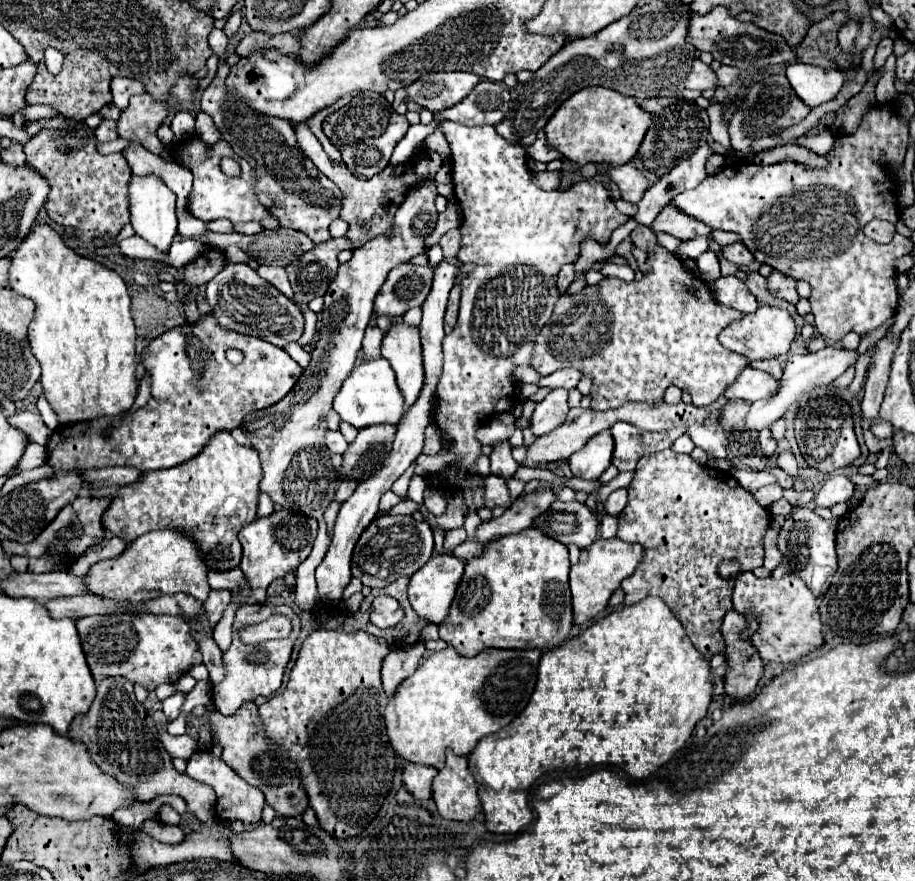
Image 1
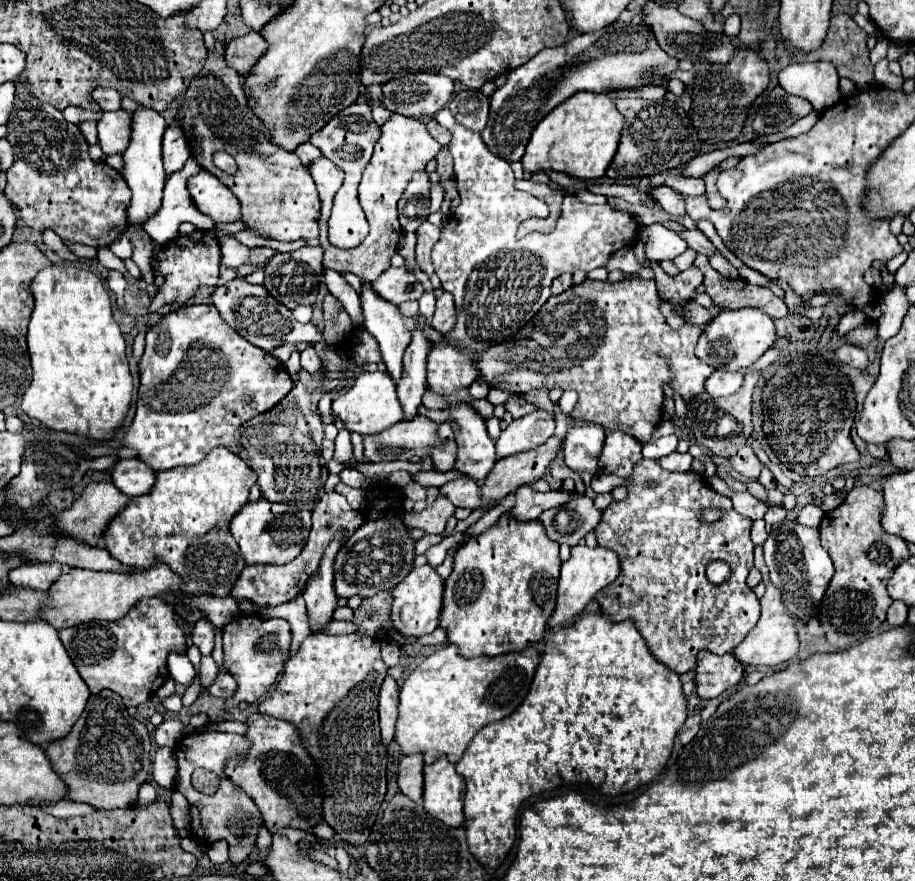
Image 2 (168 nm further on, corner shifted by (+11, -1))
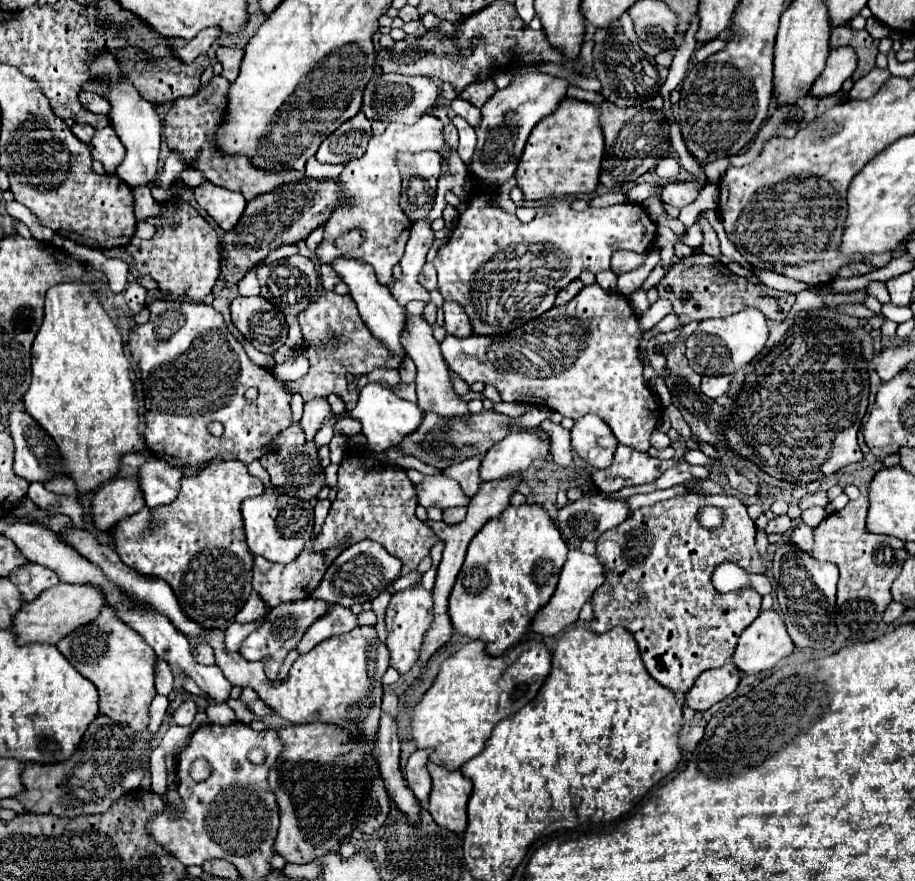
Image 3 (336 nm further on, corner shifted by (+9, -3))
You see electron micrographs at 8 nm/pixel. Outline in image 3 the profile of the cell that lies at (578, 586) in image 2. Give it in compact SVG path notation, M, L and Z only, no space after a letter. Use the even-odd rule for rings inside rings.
M571 549L569 557L563 565L563 571L559 575L559 585L551 597L551 603L547 603L539 615L533 619L531 629L535 633L541 635L557 635L559 631L563 631L567 625L575 623L579 619L579 611L585 605L585 601L591 599L591 595L595 593L597 587L601 587L601 583L605 581L605 569L603 563L599 563L599 559L595 555L587 555L579 549Z

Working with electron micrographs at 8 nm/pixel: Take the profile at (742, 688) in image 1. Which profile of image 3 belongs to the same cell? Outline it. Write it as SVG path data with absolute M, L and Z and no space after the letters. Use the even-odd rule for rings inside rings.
M725 663L719 669L707 669L699 675L695 685L685 693L685 701L695 711L705 711L729 697L739 685L739 669L735 663Z

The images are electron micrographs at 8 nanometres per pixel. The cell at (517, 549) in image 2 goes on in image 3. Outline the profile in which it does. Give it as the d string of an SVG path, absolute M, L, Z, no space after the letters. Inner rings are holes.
M509 505L499 517L483 525L467 547L461 573L449 595L453 629L483 641L485 653L491 657L507 653L529 631L531 619L549 603L567 551L559 529L541 505Z

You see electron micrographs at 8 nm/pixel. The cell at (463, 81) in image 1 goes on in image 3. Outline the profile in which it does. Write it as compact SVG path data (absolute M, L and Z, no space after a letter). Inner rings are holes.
M377 75L369 81L365 93L363 93L363 107L361 111L369 119L379 121L399 121L413 125L419 121L421 115L433 113L433 109L439 105L439 87L429 77L411 77L411 75Z

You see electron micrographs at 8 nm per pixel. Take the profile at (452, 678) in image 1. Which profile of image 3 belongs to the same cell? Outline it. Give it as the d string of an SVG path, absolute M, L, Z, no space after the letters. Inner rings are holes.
M469 641L457 653L453 653L443 661L433 685L425 691L421 701L411 709L411 737L415 741L415 747L435 749L435 753L431 753L433 763L443 765L445 769L459 769L463 763L467 763L471 757L483 751L483 745L489 739L491 729L501 719L511 717L537 695L549 669L551 669L551 655L543 643L523 641L515 645L513 651L507 655L489 657L485 655L481 641Z

